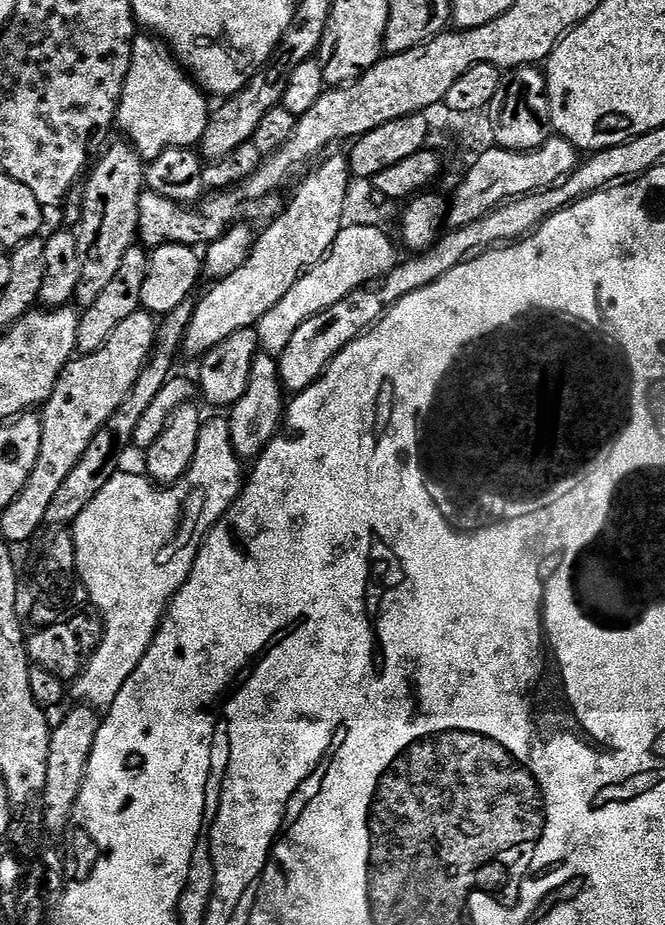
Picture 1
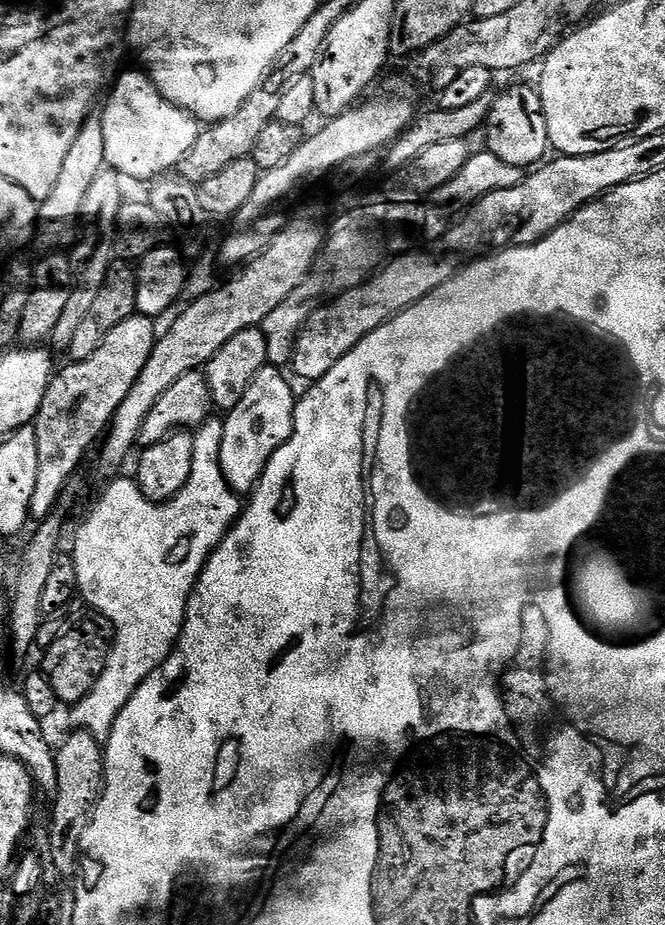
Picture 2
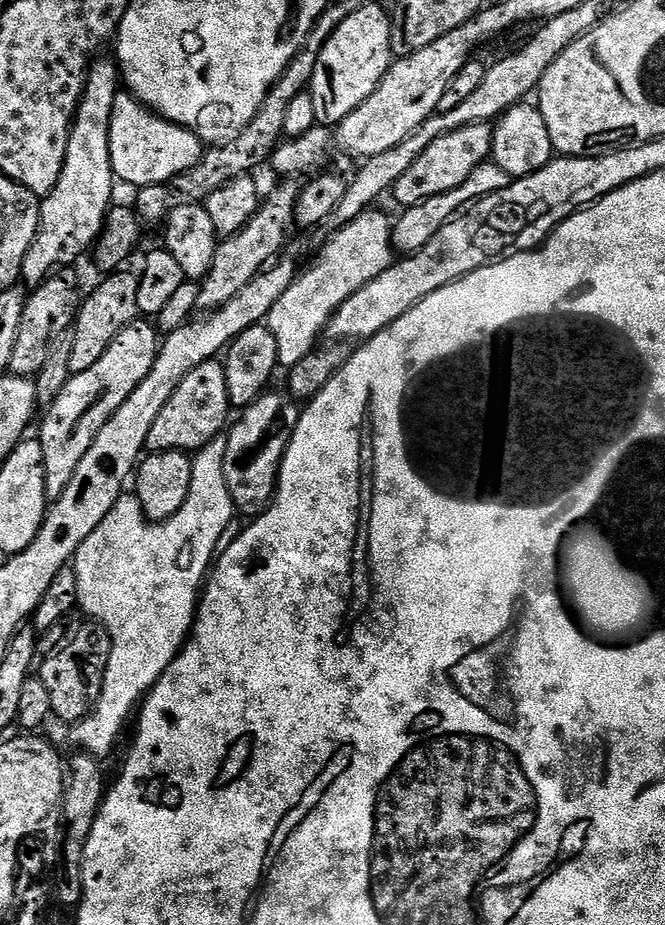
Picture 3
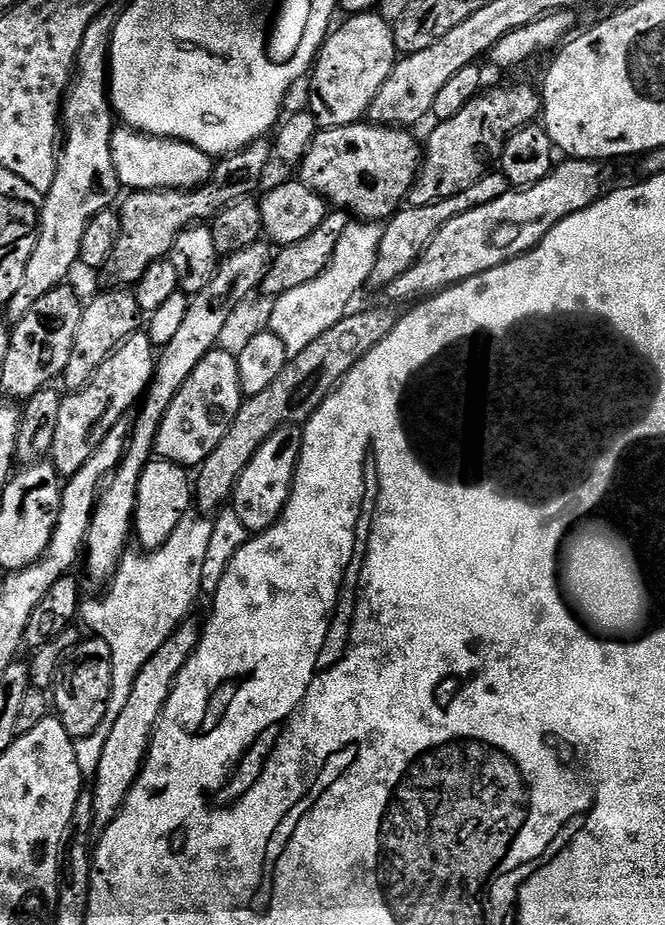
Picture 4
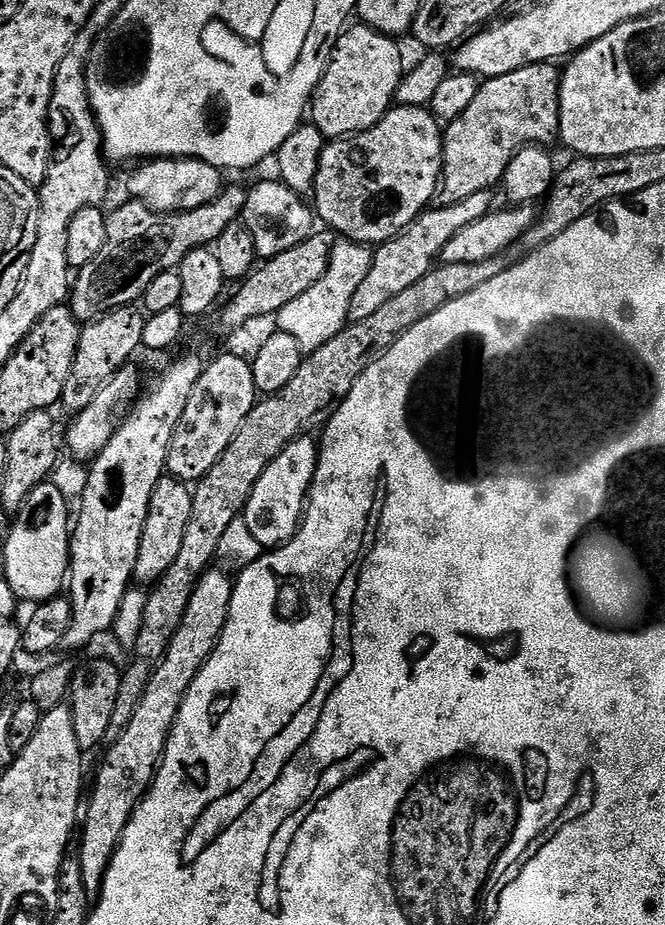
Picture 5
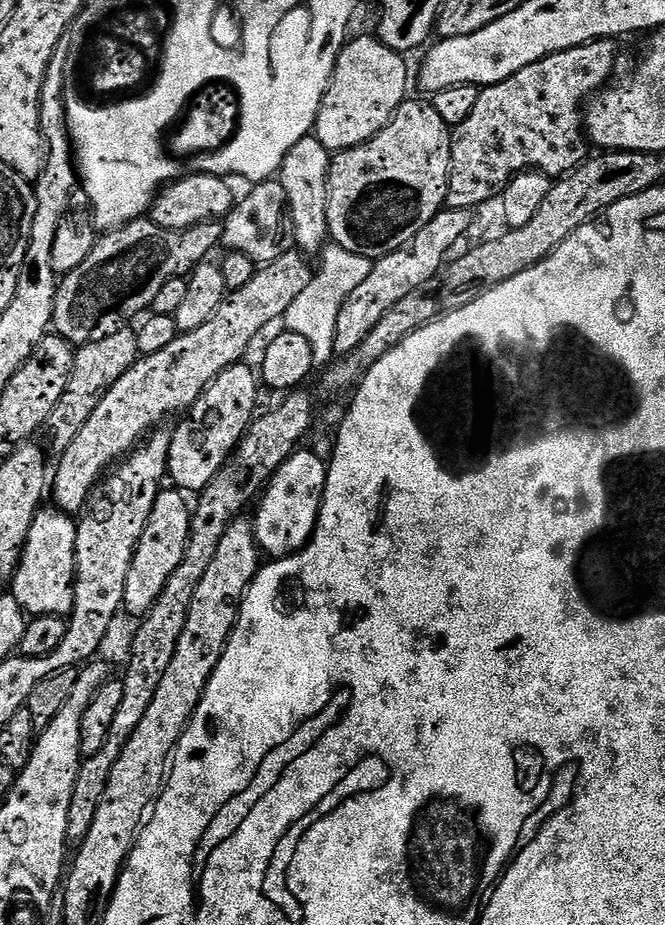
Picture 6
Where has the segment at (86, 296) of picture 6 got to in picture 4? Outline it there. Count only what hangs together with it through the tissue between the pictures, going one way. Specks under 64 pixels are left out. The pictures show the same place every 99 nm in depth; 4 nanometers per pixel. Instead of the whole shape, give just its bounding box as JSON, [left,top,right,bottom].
[102,139,273,286]

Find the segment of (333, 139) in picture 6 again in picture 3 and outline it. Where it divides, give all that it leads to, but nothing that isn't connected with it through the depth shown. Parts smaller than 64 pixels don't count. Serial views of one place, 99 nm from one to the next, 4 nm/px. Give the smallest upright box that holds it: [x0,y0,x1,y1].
[310,2,394,126]

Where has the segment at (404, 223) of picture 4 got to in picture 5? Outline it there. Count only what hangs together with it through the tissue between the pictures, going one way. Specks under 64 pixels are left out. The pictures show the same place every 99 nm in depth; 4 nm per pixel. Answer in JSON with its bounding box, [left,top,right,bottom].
[348,192,494,321]

